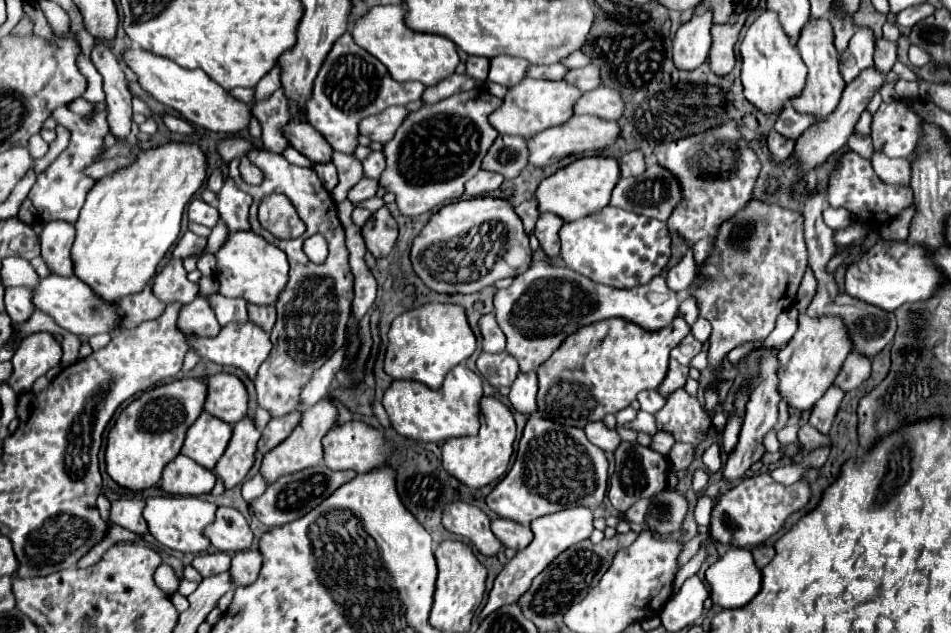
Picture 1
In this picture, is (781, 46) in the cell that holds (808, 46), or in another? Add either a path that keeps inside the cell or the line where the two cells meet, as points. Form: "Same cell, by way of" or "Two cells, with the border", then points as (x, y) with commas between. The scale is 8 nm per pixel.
Two cells, with the border (789, 103), (792, 98), (800, 96), (801, 91), (805, 88), (808, 73), (807, 66), (795, 43)

